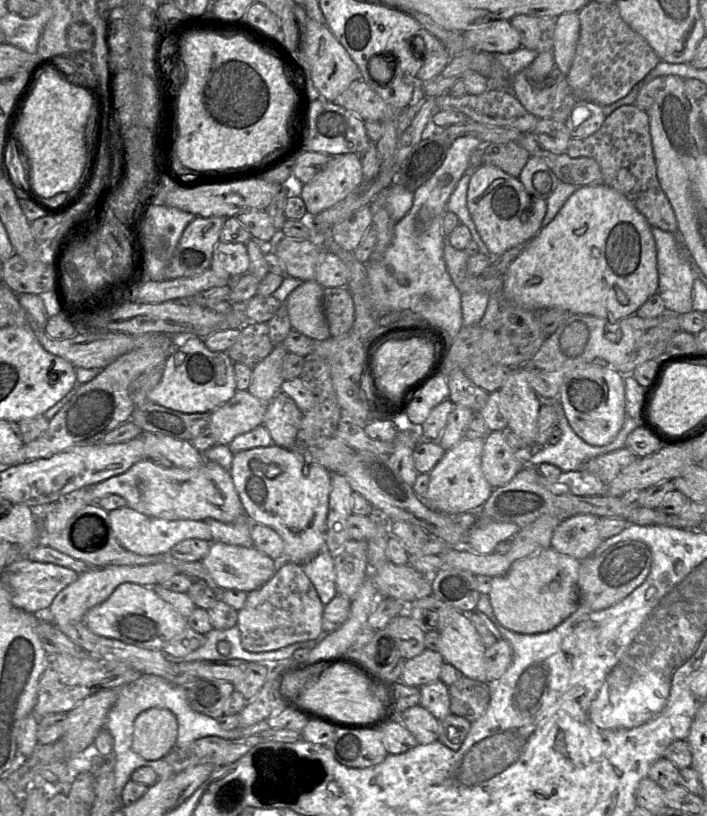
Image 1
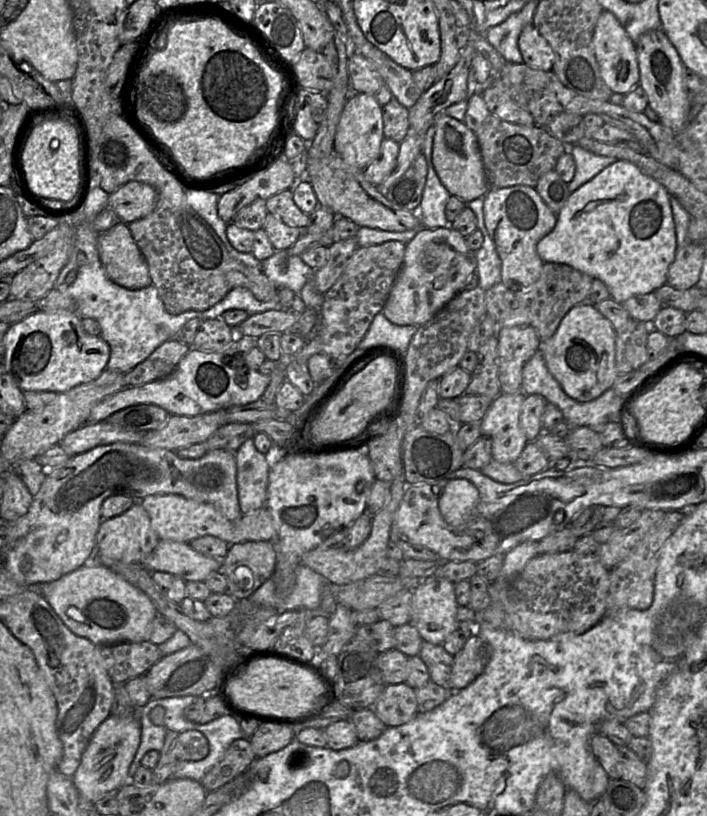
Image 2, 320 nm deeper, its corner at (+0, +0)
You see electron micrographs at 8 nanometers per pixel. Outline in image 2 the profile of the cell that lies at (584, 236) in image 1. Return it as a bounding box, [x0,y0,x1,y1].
[536,160,677,304]

